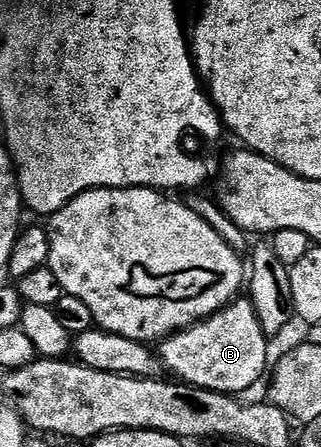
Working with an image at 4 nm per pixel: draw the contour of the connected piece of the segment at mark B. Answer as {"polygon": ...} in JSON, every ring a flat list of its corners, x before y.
{"polygon":[[252,305,232,310,174,335,160,347,160,361,174,379,199,390,230,396,245,396,241,394,260,384,269,366,270,339,265,337]]}

